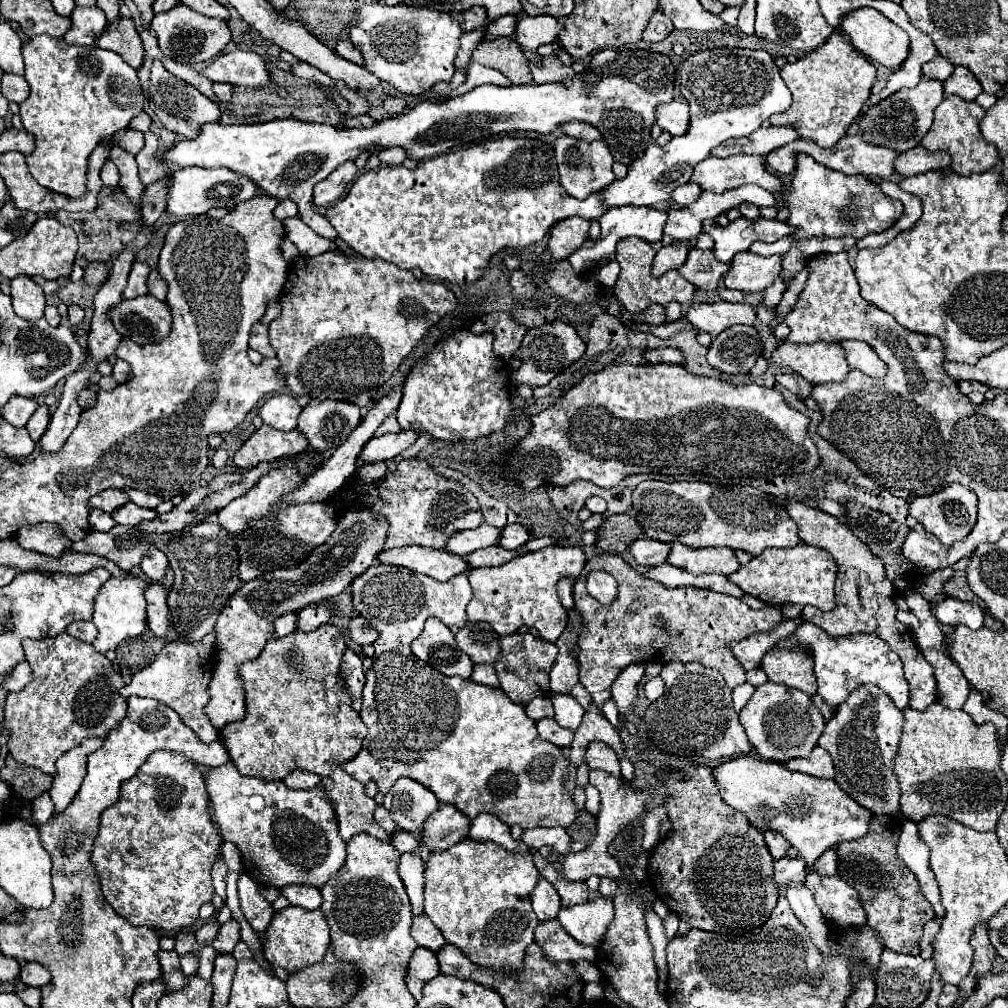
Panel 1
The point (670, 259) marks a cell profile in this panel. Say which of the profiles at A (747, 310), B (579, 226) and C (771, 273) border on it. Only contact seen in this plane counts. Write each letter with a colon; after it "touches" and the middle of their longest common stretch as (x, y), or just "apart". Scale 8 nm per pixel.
A: apart
B: apart
C: apart

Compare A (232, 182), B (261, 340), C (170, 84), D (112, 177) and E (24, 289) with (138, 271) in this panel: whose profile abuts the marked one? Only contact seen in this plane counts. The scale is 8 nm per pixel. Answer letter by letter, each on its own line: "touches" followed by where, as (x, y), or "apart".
A: apart
B: apart
C: apart
D: apart
E: apart

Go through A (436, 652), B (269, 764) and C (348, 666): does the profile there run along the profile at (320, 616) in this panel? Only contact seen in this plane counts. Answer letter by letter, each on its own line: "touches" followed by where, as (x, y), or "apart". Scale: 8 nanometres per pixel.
A: apart
B: touches (312, 630)
C: apart

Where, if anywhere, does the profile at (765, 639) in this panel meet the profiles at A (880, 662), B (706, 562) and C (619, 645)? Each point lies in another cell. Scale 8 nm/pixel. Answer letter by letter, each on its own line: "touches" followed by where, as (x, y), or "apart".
A: touches (790, 634)
B: apart
C: touches (749, 637)

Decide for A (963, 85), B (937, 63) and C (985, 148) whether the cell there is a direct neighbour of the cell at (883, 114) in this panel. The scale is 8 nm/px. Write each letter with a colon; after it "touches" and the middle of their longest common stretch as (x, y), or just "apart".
A: touches (943, 88)
B: touches (932, 78)
C: touches (932, 120)

